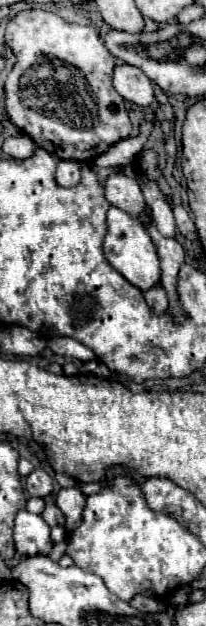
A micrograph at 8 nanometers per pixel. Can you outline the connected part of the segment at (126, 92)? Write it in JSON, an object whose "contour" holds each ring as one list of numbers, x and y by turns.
{"contour":[[133,65,115,67,113,87,117,89,117,93,123,99,127,99,139,107,149,107,155,101,151,81,147,79,147,75,141,69,137,69]]}

